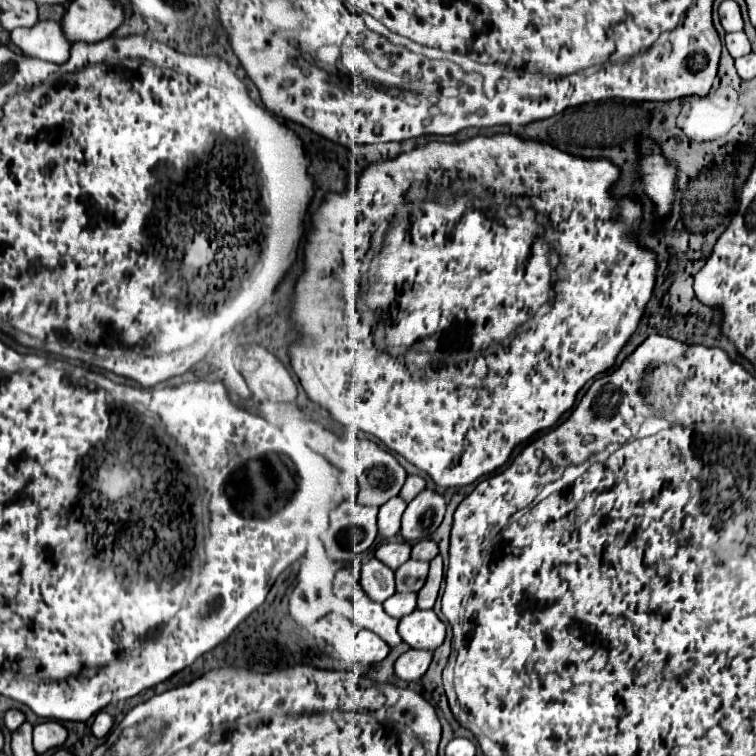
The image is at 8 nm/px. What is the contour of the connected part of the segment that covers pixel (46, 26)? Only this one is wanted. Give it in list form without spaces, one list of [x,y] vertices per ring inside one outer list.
[[[40,20],[32,28],[12,30],[12,42],[32,58],[40,58],[54,64],[64,64],[70,56],[68,40],[64,40],[64,30],[60,22]]]

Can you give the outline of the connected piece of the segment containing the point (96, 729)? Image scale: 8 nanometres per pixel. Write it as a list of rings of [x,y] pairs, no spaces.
[[[98,712],[96,718],[94,718],[94,724],[92,724],[92,734],[94,734],[96,738],[104,738],[104,736],[110,732],[112,724],[114,724],[114,720],[112,720],[110,714]]]

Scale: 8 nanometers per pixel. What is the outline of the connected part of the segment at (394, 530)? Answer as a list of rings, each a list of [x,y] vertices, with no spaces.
[[[400,496],[390,498],[384,506],[380,506],[378,532],[384,538],[392,538],[392,536],[396,536],[400,532],[400,518],[402,518],[404,508],[406,508],[406,502]]]

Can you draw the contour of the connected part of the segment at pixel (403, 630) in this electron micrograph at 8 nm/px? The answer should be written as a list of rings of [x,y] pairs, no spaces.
[[[414,610],[400,620],[398,632],[406,644],[420,650],[436,650],[446,636],[446,626],[434,610]]]

